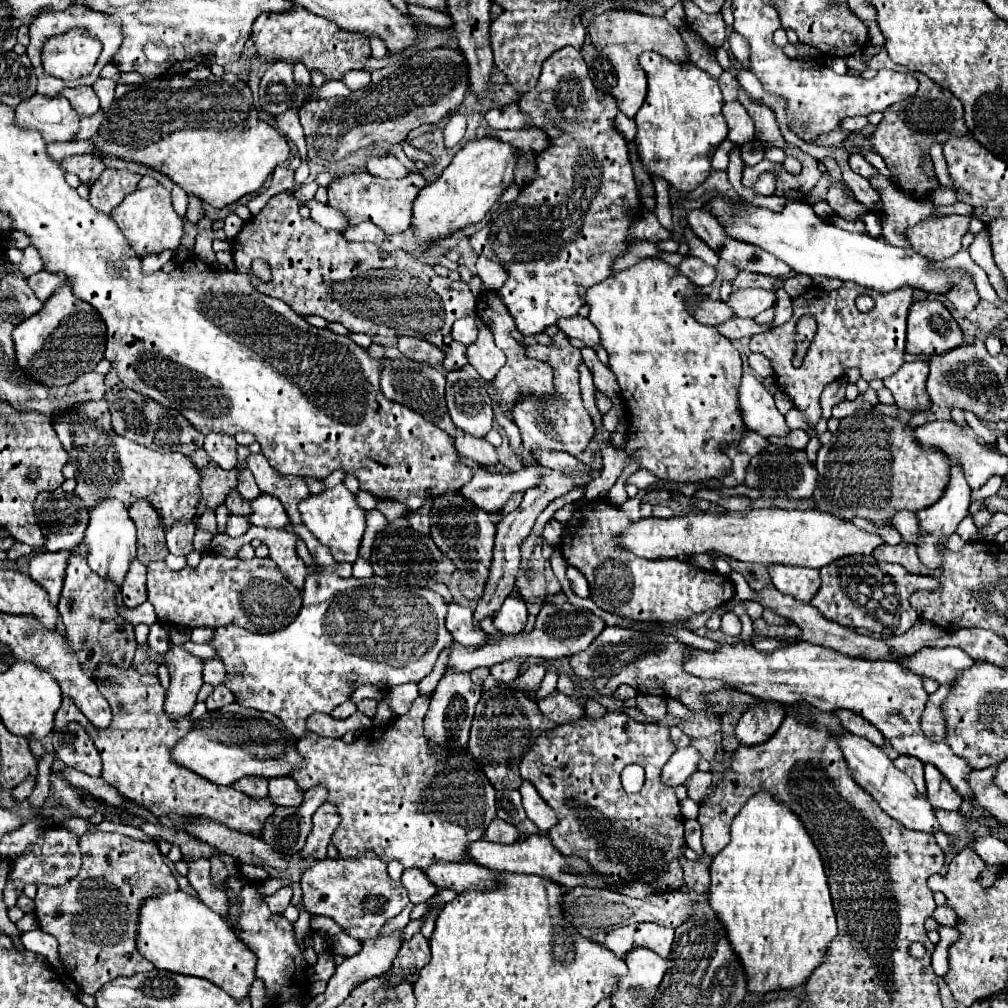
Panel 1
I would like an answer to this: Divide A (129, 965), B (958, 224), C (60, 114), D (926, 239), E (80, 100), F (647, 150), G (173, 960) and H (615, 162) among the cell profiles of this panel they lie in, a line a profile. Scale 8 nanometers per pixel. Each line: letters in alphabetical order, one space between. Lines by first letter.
A
B D
C
E
F
G
H

